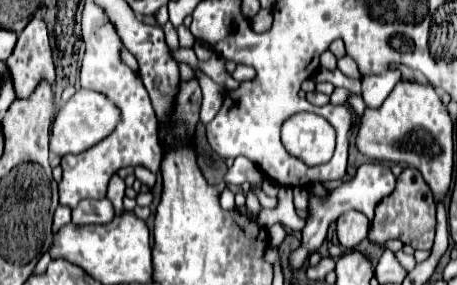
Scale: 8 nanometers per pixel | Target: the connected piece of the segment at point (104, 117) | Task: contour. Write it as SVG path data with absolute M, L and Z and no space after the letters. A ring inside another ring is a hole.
M79 88L71 96L71 100L67 100L59 108L59 112L53 118L49 150L57 156L79 154L91 146L95 146L103 138L107 138L107 134L111 134L111 130L115 130L117 124L119 124L119 110L115 110L115 106L111 106L111 102L107 102L107 98L103 98L103 94Z

